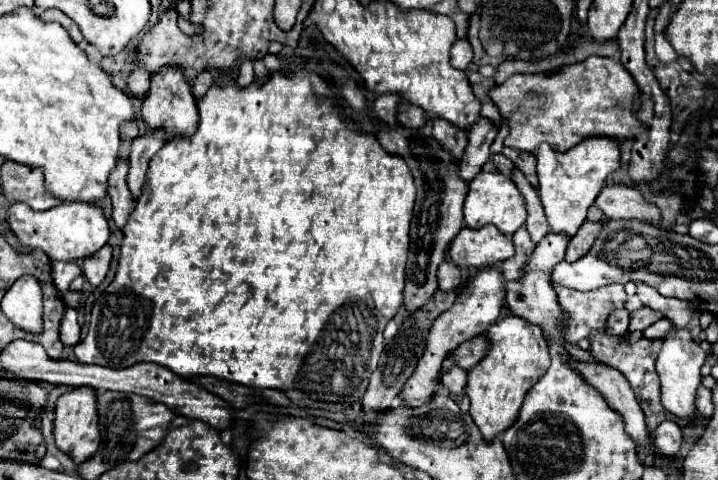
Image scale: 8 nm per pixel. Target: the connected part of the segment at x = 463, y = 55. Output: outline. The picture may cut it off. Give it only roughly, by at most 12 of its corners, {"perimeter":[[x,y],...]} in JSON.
{"perimeter":[[467,38],[456,39],[451,47],[451,65],[467,71],[473,49]]}

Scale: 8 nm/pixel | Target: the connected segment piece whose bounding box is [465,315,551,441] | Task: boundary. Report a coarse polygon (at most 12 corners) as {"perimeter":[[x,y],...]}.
{"perimeter":[[509,315],[465,395],[485,441],[517,421],[551,359],[541,327]]}

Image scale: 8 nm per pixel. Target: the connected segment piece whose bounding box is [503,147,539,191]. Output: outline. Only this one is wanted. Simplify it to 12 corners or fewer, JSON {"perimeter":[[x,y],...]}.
{"perimeter":[[503,149],[503,155],[523,171],[537,191],[535,155]]}

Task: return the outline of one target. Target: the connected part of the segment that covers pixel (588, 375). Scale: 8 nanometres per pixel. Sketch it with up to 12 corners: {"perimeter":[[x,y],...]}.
{"perimeter":[[569,363],[607,403],[623,415],[629,437],[651,437],[633,389],[621,371],[605,363]]}

